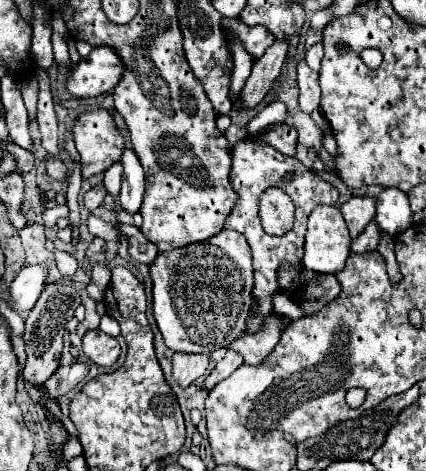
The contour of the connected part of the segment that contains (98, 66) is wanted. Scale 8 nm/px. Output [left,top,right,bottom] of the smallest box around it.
[67,45,125,97]

